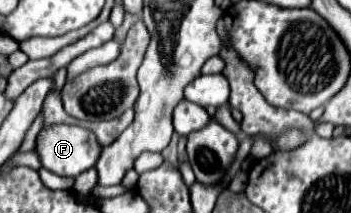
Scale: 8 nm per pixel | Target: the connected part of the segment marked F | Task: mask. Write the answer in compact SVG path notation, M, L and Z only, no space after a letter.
M51 126L37 136L43 168L59 176L77 178L95 166L101 146L93 132L79 126Z

